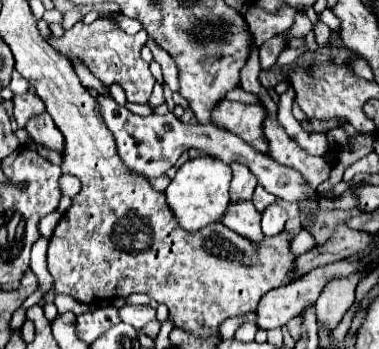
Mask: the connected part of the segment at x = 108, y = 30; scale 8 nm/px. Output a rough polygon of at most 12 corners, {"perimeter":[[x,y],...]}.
{"perimeter":[[113,18],[77,22],[47,41],[81,58],[107,88],[149,102],[155,78],[131,36]]}

